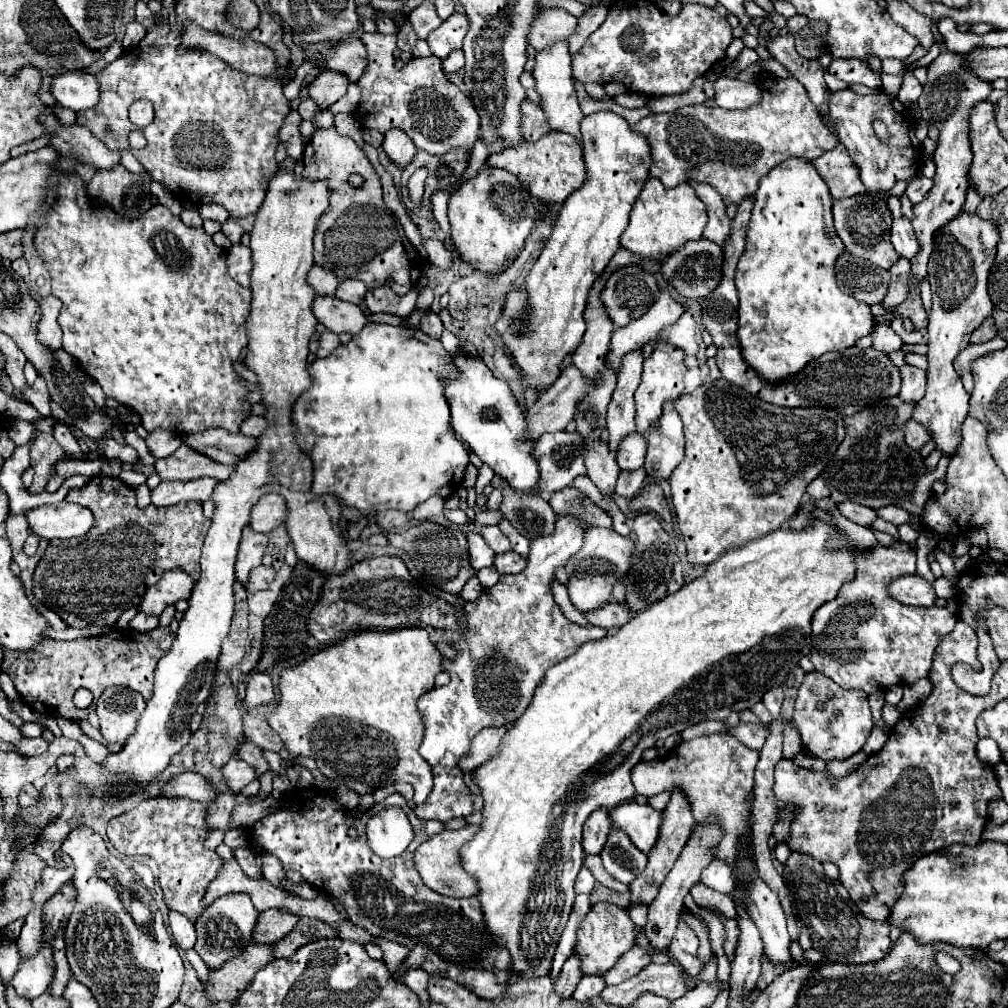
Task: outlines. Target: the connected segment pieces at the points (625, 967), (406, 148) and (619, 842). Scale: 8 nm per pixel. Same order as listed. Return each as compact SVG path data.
M634 946L632 950L628 950L626 954L622 954L622 958L616 962L616 966L604 974L604 980L606 984L620 984L628 978L632 978L634 974L638 974L646 964L652 962L652 954L658 954L658 952L668 952L666 950L654 950L654 946L648 946L648 948L642 948L642 946Z
M390 128L384 134L384 144L382 144L384 152L394 160L396 166L406 168L414 156L416 156L416 146L412 144L412 140L398 128Z
M618 828L610 830L600 858L606 872L624 884L630 884L646 868L646 854L642 854L642 850L630 842L626 832Z

